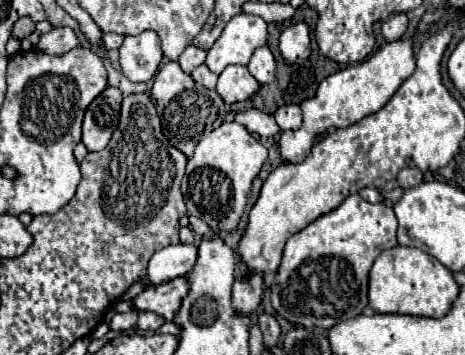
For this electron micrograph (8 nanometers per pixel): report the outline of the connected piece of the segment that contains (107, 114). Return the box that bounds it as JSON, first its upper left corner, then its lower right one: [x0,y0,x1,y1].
[82,88,122,152]

